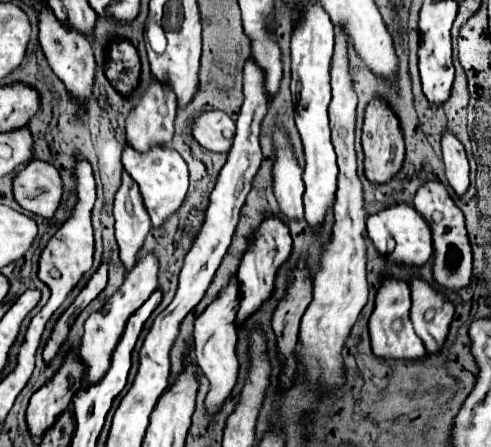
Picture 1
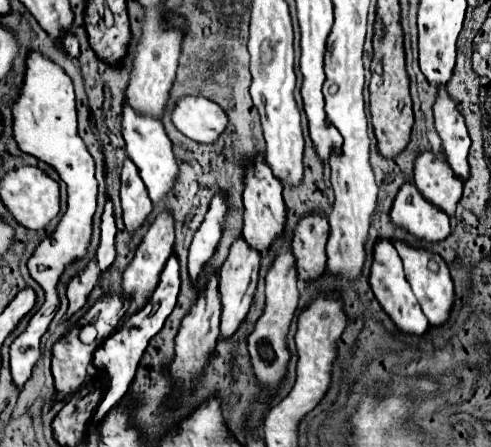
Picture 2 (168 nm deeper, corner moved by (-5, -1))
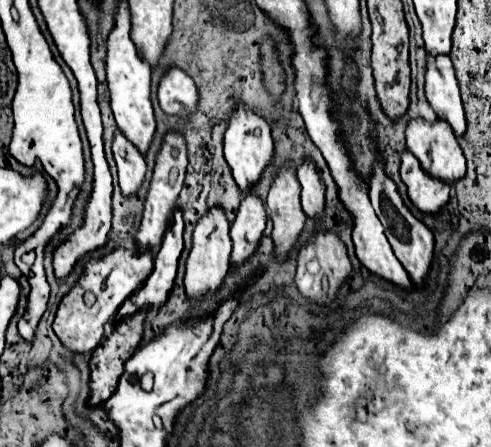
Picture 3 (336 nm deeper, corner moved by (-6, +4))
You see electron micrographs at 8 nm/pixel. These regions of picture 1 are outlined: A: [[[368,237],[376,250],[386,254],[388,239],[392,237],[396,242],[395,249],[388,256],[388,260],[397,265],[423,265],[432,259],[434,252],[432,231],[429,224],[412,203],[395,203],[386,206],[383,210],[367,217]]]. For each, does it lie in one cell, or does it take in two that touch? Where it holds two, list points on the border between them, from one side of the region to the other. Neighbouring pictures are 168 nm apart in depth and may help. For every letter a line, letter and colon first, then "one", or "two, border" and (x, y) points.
A: one

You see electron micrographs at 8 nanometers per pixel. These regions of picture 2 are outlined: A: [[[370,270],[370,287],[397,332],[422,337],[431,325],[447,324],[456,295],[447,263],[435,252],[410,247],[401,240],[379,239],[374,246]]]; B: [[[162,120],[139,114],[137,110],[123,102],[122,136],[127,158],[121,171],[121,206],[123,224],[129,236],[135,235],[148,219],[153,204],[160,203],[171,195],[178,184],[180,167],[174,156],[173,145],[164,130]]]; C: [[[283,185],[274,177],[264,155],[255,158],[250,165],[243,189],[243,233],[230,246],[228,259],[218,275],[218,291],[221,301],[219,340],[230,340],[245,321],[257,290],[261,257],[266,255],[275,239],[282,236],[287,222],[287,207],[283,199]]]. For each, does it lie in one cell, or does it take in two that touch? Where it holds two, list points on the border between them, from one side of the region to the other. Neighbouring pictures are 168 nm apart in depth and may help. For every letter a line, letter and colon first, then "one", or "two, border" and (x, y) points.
A: two, border (392, 241), (397, 255), (401, 259), (407, 283), (417, 300), (421, 313), (429, 325)
B: two, border (127, 158), (137, 168), (137, 173), (145, 184), (146, 192), (153, 203)
C: two, border (241, 238), (252, 248), (261, 256)

